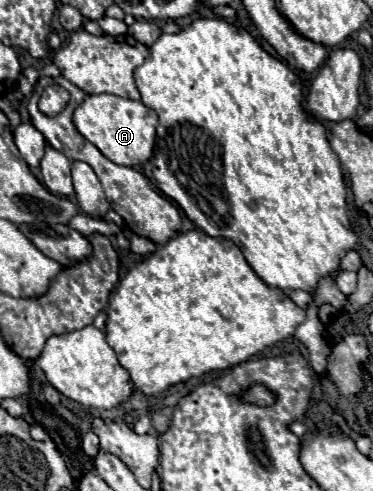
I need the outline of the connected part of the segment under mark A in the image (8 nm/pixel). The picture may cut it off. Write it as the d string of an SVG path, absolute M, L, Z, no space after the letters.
M114 94L86 96L86 100L74 110L72 120L78 132L88 142L92 142L108 160L120 166L136 168L136 166L142 166L152 156L158 116L142 102L134 102L130 98L120 98Z

